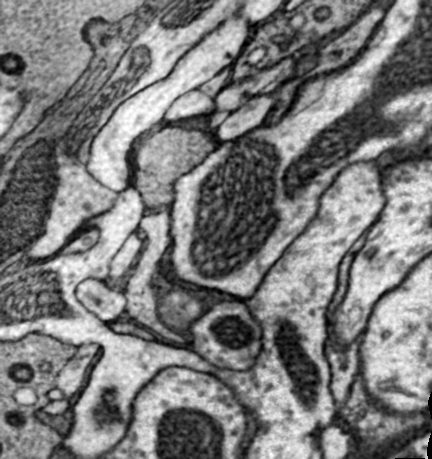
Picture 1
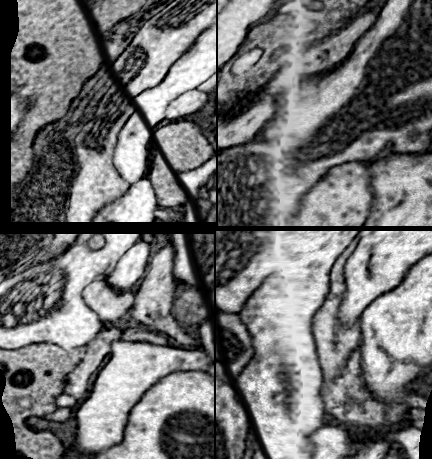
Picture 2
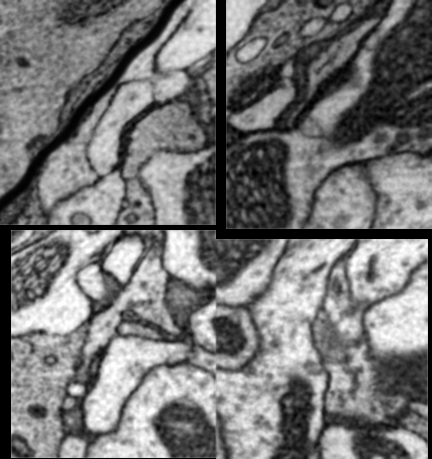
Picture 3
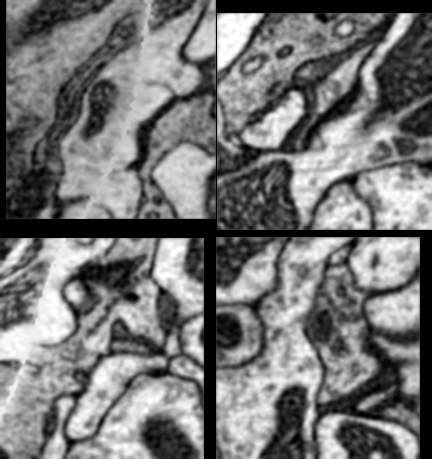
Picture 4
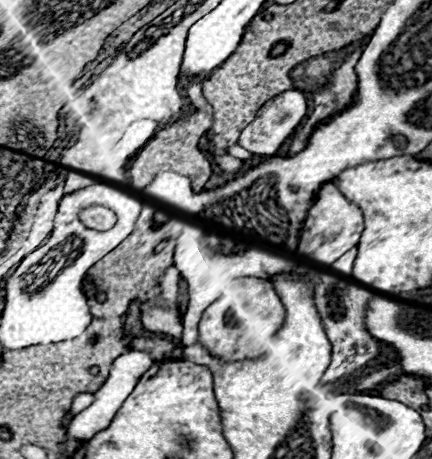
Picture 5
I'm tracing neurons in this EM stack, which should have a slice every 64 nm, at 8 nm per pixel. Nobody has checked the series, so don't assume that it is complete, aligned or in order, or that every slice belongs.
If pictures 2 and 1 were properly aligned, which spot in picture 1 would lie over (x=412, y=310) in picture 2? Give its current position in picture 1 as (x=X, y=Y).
(x=420, y=310)

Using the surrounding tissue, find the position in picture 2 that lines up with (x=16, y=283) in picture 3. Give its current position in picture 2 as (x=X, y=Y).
(x=21, y=300)

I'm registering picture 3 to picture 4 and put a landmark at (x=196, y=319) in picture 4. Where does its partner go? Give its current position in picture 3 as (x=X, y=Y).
(x=211, y=309)

